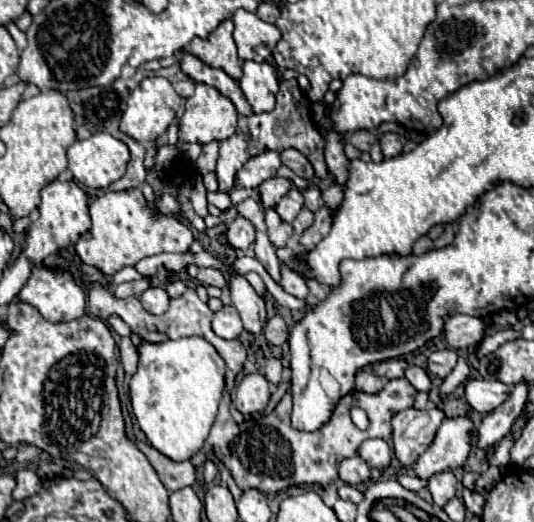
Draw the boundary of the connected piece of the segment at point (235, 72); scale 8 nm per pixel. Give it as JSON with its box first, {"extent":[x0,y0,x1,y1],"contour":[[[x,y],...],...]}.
{"extent":[187,20,241,80],"contour":[[[223,20],[211,34],[209,38],[193,38],[187,50],[203,60],[211,68],[219,68],[227,72],[233,80],[241,78],[241,66],[237,58],[237,46],[233,42],[233,22]]]}

